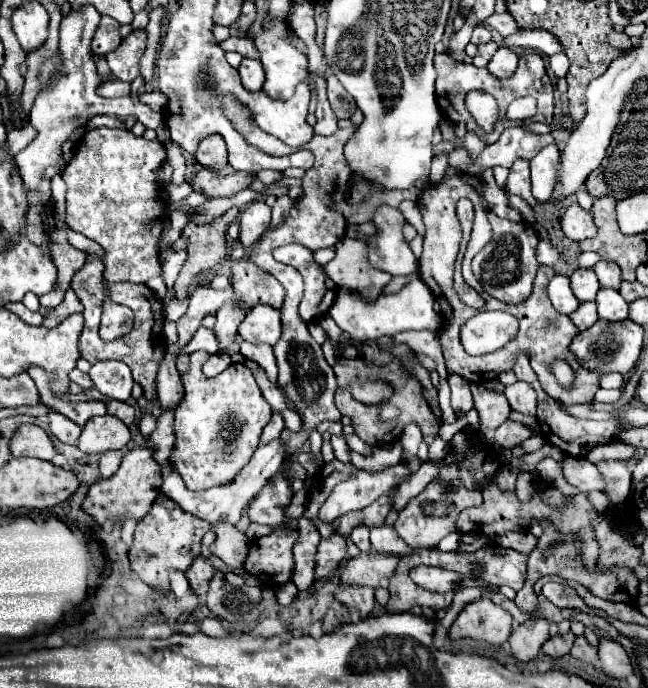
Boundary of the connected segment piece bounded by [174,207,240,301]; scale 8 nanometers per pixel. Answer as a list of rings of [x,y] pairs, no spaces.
[[[232,207],[212,223],[206,225],[188,223],[184,227],[182,233],[188,237],[188,249],[186,249],[188,259],[174,283],[178,301],[190,295],[188,287],[196,281],[198,275],[212,271],[216,265],[222,263],[222,259],[226,257],[226,229],[230,223],[238,220],[239,214],[239,208]]]

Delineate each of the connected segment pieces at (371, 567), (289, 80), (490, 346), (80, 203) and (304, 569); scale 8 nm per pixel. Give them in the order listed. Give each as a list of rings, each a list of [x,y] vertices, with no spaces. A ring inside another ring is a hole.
[[[360,553],[360,557],[350,559],[342,573],[340,581],[346,585],[366,585],[376,589],[382,579],[392,577],[398,565],[398,557],[392,555],[376,555],[376,553]]]
[[[270,17],[270,27],[258,31],[254,43],[256,43],[256,49],[260,51],[260,63],[266,73],[266,81],[262,87],[264,93],[270,95],[272,99],[290,99],[290,95],[294,95],[296,85],[306,81],[308,77],[308,59],[290,45],[286,25],[276,17]]]
[[[504,311],[478,313],[472,317],[460,333],[462,345],[470,355],[484,355],[504,347],[508,341],[516,337],[518,323],[516,317]]]
[[[90,129],[78,143],[74,159],[62,171],[68,185],[66,225],[104,249],[104,283],[146,283],[160,275],[160,237],[168,207],[156,171],[166,161],[160,141],[136,137],[126,129]]]
[[[300,517],[298,531],[300,535],[294,545],[292,583],[298,587],[298,591],[306,591],[314,583],[314,557],[316,557],[316,549],[320,543],[320,535],[314,523],[308,523],[306,517]]]

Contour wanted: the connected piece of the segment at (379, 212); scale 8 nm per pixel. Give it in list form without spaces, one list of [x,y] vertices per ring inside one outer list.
[[[378,207],[374,215],[376,235],[368,239],[368,261],[390,275],[410,275],[416,271],[416,257],[402,235],[404,215],[394,207]]]

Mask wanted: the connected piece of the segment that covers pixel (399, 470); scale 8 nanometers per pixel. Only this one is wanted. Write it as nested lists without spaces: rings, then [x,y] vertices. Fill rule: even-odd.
[[[402,463],[394,465],[390,469],[384,469],[380,473],[358,471],[356,477],[344,481],[344,483],[338,483],[338,487],[326,499],[324,509],[318,511],[318,517],[322,521],[330,523],[348,511],[364,509],[368,503],[378,499],[378,495],[386,495],[388,491],[396,489],[410,475],[412,475],[412,471],[408,471],[406,465],[402,465]]]

